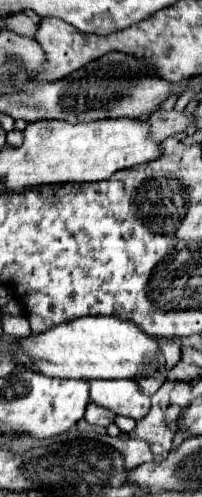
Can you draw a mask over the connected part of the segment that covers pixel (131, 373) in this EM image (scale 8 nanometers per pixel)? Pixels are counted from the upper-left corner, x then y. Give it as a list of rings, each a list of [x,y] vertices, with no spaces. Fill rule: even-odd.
[[[110,316],[76,318],[52,326],[40,334],[20,338],[24,350],[24,368],[44,376],[60,378],[134,378],[138,374],[156,372],[156,358],[160,354],[156,338],[142,332],[136,324]]]

